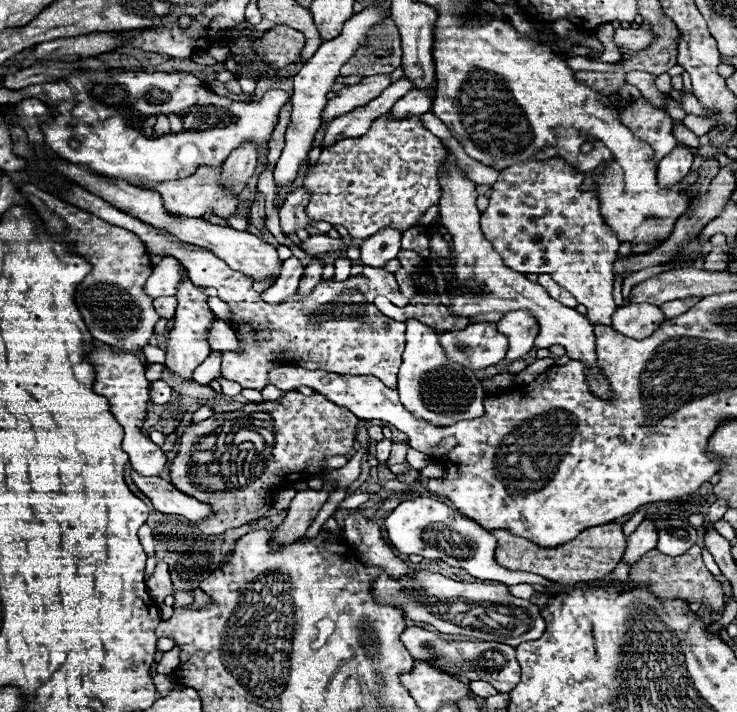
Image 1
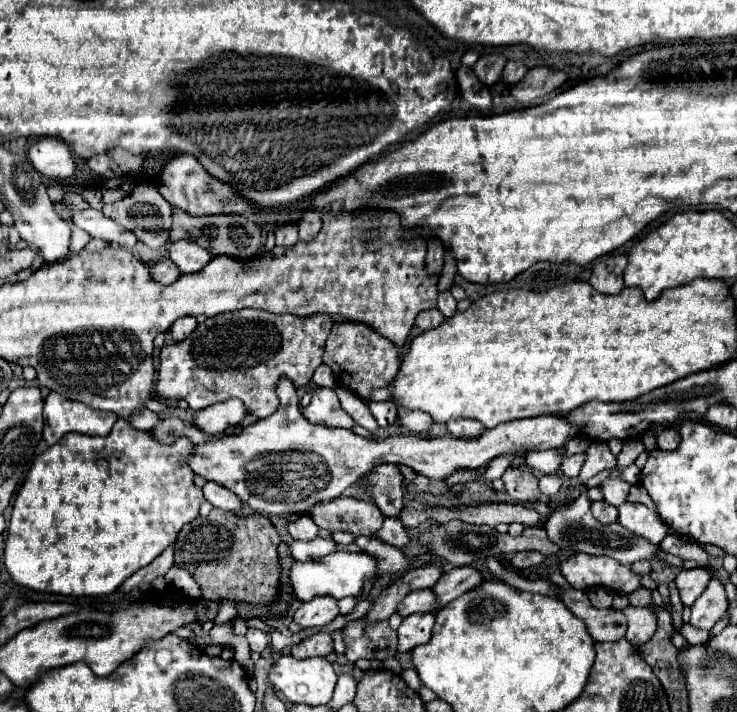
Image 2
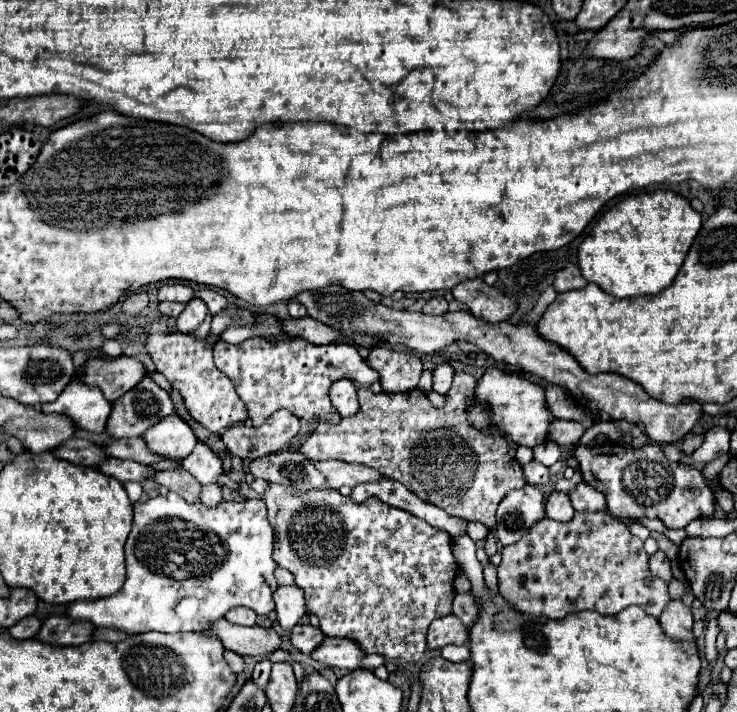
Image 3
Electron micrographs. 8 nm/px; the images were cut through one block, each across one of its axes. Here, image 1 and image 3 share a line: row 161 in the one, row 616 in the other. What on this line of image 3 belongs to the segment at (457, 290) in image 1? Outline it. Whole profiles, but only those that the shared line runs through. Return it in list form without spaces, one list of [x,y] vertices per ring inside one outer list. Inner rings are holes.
[[[448,614],[440,620],[434,620],[428,628],[426,636],[430,650],[442,650],[448,644],[466,644],[468,642],[468,628],[454,616]]]

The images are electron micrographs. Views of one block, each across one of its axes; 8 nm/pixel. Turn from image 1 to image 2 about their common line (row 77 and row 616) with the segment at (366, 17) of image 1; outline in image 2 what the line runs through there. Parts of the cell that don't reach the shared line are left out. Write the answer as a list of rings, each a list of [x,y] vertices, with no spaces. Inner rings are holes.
[[[316,596],[308,602],[302,602],[302,606],[296,610],[294,620],[304,626],[326,626],[338,616],[338,600],[332,596]]]

